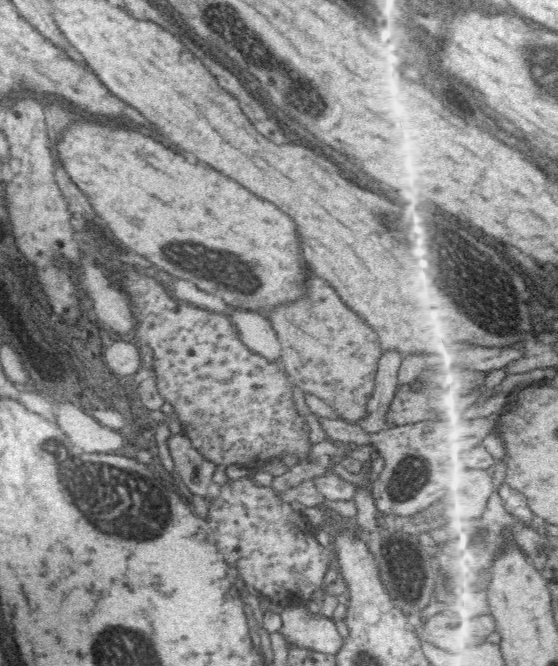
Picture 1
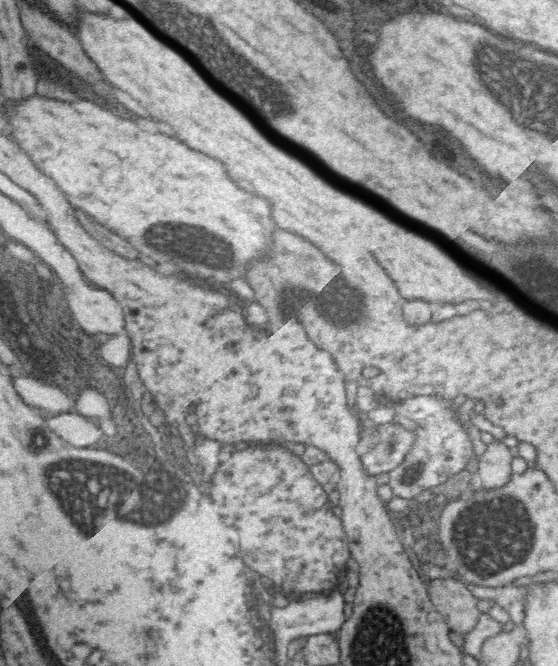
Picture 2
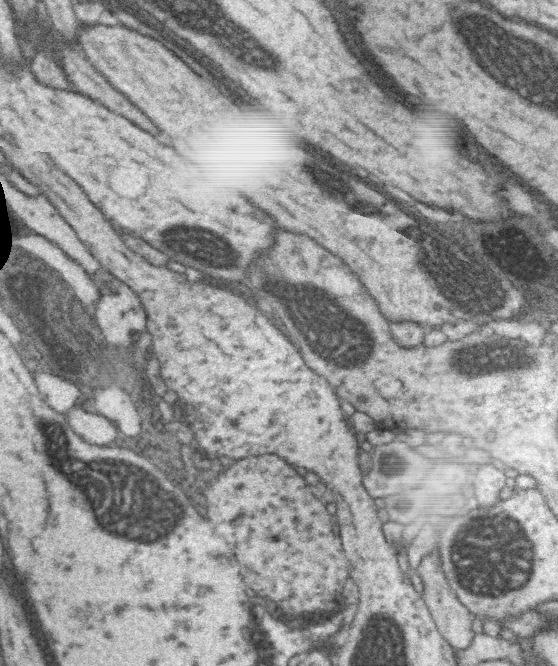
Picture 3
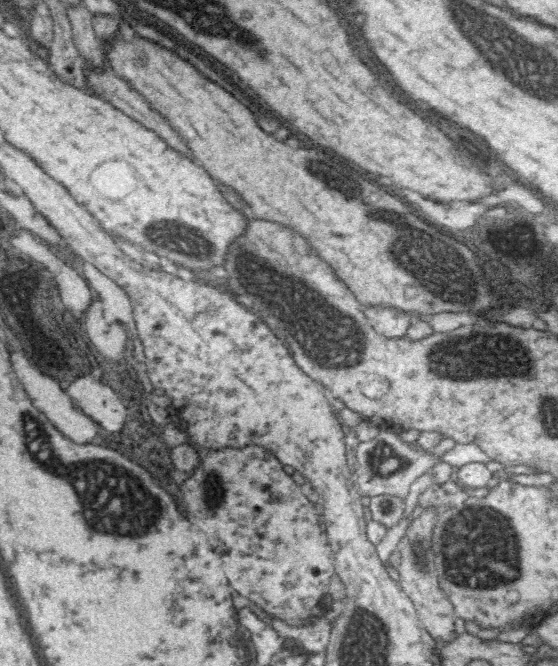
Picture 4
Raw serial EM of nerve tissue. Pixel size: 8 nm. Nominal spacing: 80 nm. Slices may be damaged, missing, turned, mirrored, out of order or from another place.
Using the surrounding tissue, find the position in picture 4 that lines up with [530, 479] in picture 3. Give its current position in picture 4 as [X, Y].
[515, 476]

